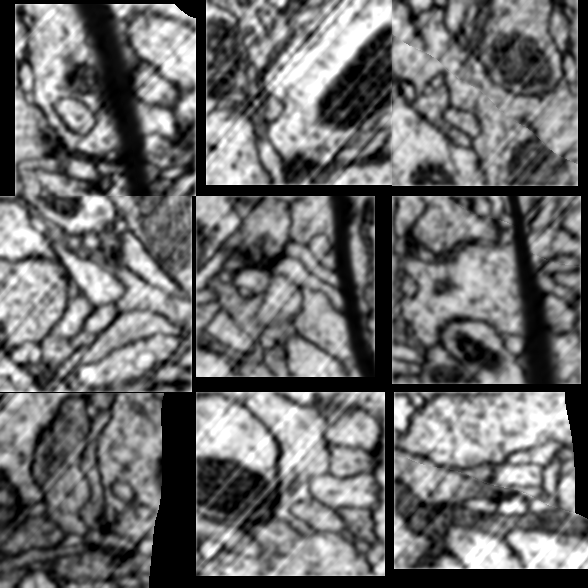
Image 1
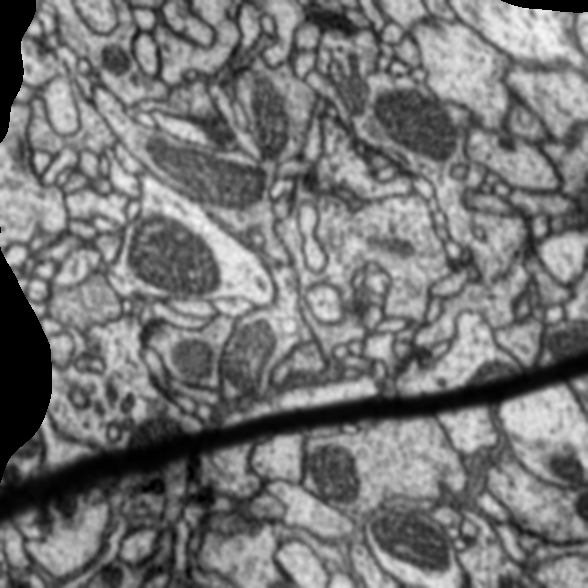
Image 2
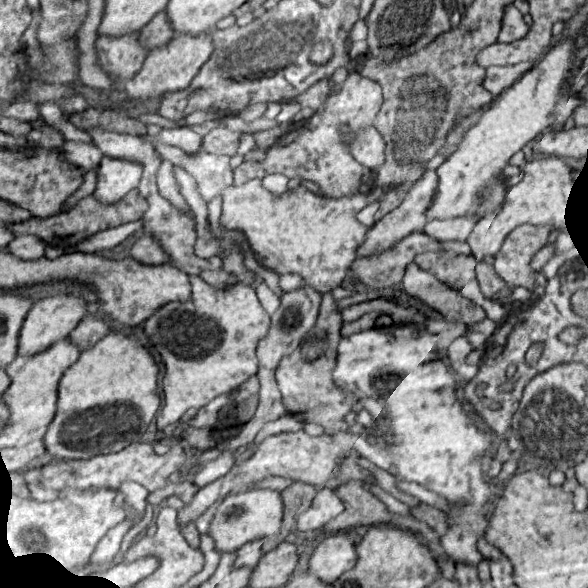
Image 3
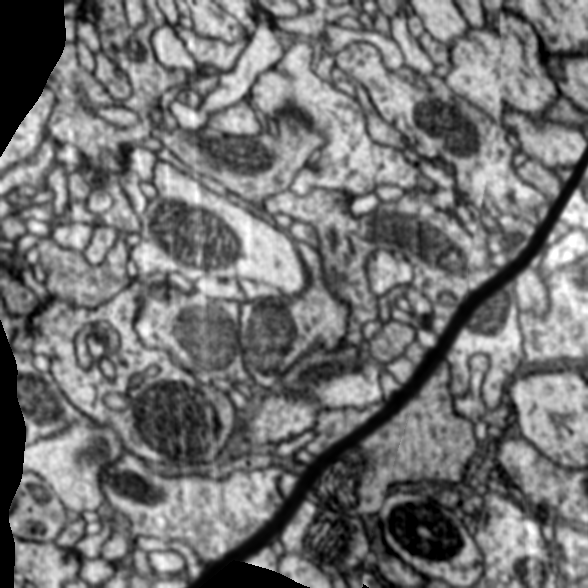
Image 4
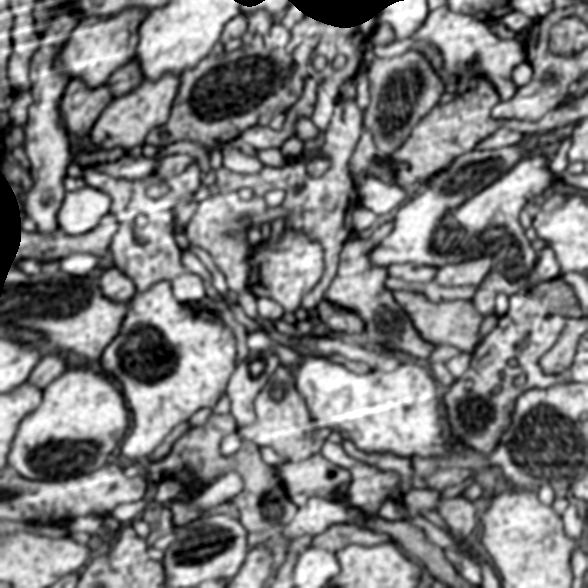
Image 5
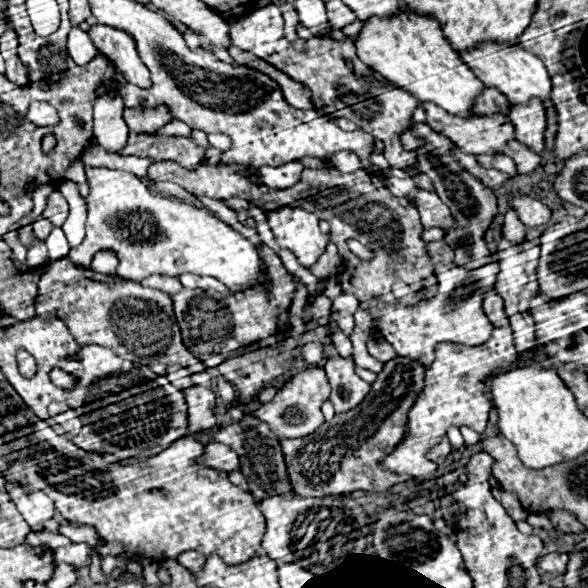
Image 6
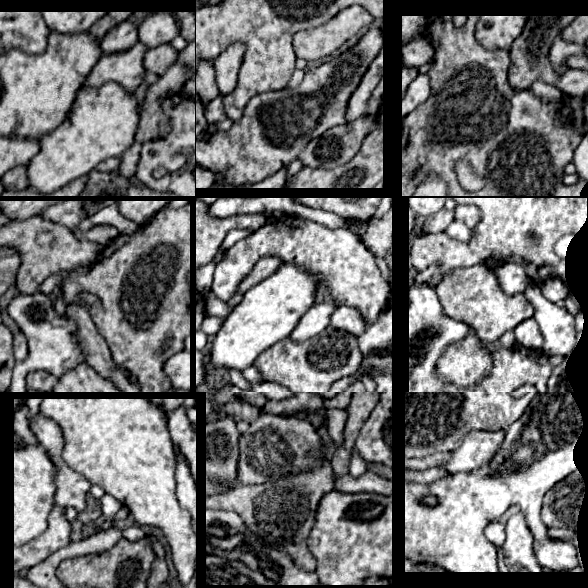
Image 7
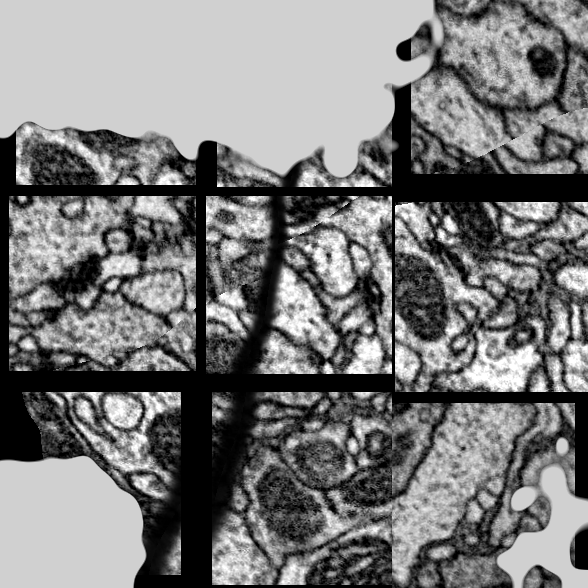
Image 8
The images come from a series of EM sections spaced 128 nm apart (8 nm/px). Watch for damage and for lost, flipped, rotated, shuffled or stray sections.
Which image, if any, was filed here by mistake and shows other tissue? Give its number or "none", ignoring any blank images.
none

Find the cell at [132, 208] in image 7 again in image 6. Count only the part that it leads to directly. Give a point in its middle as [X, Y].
[218, 98]

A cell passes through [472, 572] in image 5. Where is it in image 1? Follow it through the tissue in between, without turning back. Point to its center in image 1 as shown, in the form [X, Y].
[355, 57]

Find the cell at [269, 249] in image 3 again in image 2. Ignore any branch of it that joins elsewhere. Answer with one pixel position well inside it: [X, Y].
[325, 303]

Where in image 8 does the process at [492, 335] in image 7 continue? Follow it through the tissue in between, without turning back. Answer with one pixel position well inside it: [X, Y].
[117, 330]

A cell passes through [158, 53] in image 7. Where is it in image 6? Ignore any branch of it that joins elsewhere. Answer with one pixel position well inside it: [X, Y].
[340, 16]

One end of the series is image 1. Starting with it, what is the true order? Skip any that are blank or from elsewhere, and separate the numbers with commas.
1, 3, 5, 2, 4, 6, 8, 7

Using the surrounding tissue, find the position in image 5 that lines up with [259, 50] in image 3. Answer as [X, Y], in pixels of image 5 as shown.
[240, 78]

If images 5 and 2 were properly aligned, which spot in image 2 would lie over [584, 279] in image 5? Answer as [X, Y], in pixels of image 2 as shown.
[72, 269]

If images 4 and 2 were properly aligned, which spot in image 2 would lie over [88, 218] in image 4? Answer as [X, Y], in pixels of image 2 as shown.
[74, 237]

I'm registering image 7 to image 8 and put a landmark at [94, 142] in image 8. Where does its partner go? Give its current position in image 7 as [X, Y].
[492, 123]

